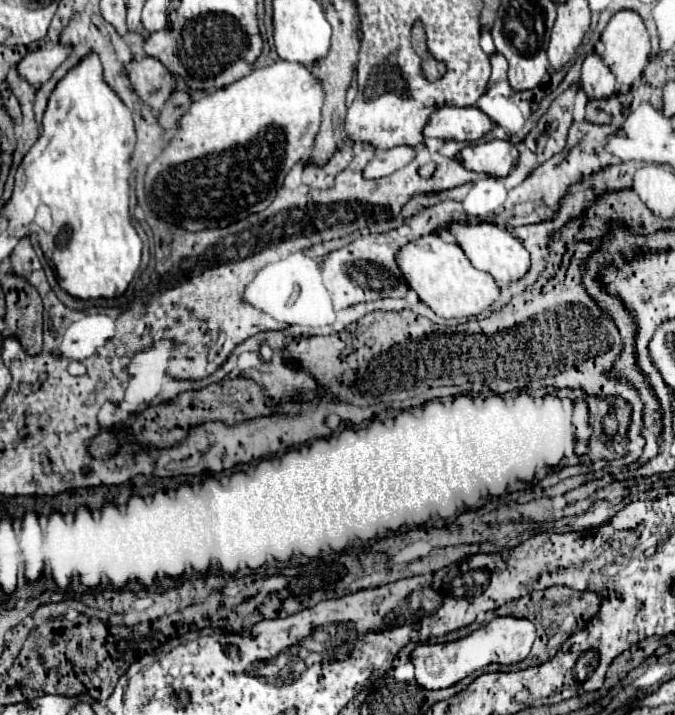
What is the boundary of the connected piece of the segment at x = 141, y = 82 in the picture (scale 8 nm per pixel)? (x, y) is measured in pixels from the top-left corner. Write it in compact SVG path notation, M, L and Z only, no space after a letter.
M135 57L123 67L135 95L155 111L161 111L177 87L175 75L155 57Z

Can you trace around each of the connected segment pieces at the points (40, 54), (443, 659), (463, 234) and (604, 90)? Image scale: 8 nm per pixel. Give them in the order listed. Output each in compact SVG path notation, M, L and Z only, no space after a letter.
M51 43L43 49L37 49L33 53L27 53L25 59L17 65L21 77L31 81L33 85L45 83L51 79L53 71L73 53L73 45L65 43Z
M495 617L481 625L477 631L449 643L419 643L411 653L411 663L415 665L415 679L423 689L445 689L455 685L469 673L489 665L501 663L511 665L523 661L535 641L535 625L525 617Z
M451 221L445 225L445 231L453 235L457 245L463 249L465 257L473 263L475 269L487 271L493 275L493 279L499 285L505 285L509 281L519 279L529 269L529 253L523 249L523 245L513 237L511 231L499 229L493 223L477 223L477 225L465 225Z
M591 53L585 57L581 67L581 87L585 89L589 99L601 99L609 97L617 89L615 75L611 69L603 63L603 59L597 53Z

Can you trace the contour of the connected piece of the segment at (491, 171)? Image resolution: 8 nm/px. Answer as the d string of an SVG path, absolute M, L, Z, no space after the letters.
M501 139L467 145L465 149L461 149L459 159L465 169L493 177L507 177L515 163L511 155L511 143Z

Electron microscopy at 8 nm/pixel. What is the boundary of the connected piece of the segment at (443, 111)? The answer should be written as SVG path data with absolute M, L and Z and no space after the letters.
M441 107L427 119L423 137L477 141L491 127L491 119L477 107Z

